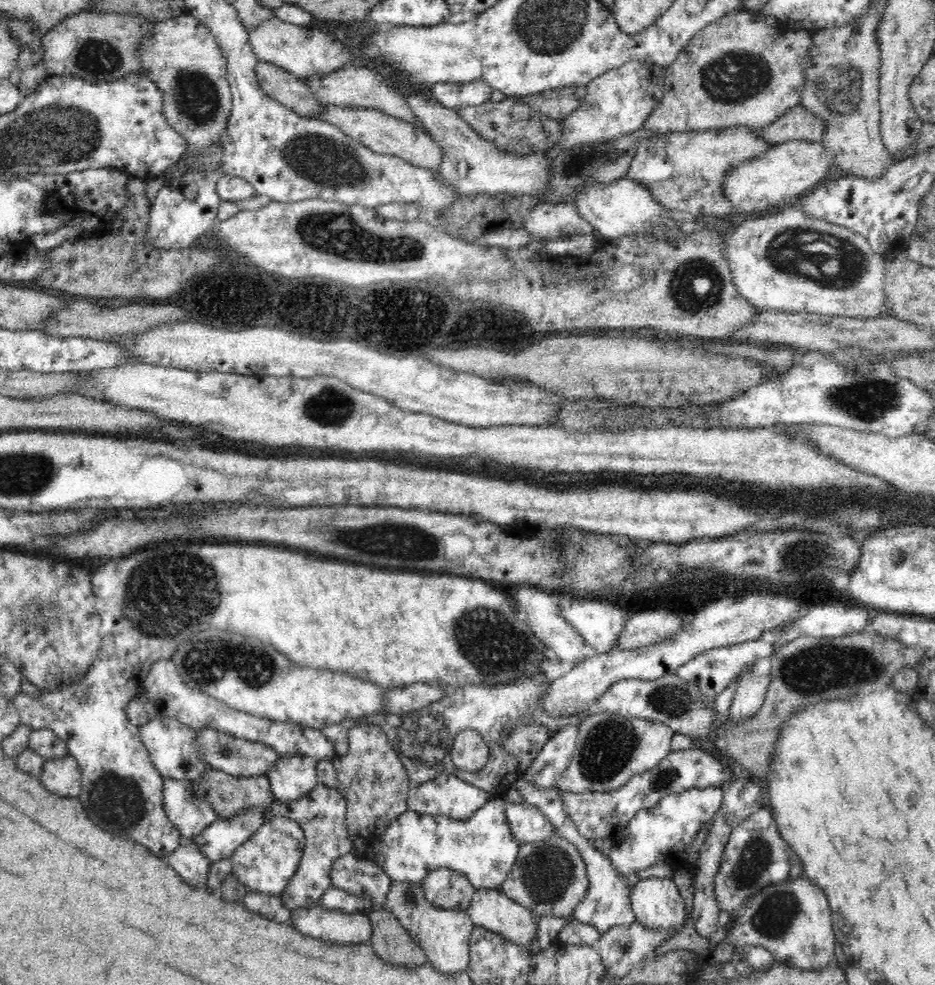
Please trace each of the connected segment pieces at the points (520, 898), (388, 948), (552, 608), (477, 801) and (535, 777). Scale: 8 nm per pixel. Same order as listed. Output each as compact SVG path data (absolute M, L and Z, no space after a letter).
M554 832L548 841L519 846L512 872L501 884L501 891L516 904L528 908L537 918L544 916L570 918L586 896L589 880L586 865L570 841Z
M385 909L372 911L368 916L373 928L368 943L384 962L406 968L418 968L427 963L425 952L405 931L396 916Z
M518 585L522 588L516 590L516 594L512 592L509 594L512 598L514 605L519 612L526 616L532 631L534 631L534 636L538 637L541 641L544 641L544 645L552 648L558 656L558 661L568 662L568 664L580 664L582 660L582 646L585 645L585 640L582 635L579 635L576 632L576 629L568 623L566 617L562 615L562 610L560 605L558 605L558 595L550 594L550 591L543 589L540 586L527 586L527 585Z
M444 774L414 789L410 788L407 808L408 811L418 814L441 815L452 820L468 820L480 808L483 808L490 798L492 798L490 794L475 785L468 784L468 782L458 779L456 776Z
M579 727L559 729L536 756L535 761L522 772L524 781L542 788L556 788L561 773L571 763L578 738Z

